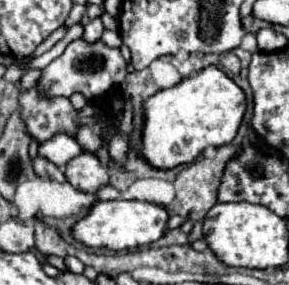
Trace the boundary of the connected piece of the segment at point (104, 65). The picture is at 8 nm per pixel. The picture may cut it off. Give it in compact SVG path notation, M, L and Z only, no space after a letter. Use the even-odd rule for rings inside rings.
M85 39L73 41L65 53L53 59L43 71L37 81L39 97L71 97L73 93L85 95L89 101L101 99L105 93L121 87L127 77L127 65L119 49L107 47L103 41L87 43Z

